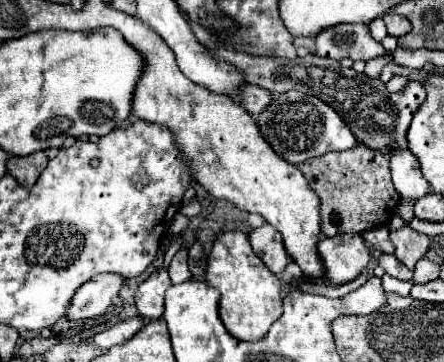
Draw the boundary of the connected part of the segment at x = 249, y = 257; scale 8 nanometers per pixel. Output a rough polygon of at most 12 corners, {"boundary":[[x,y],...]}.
{"boundary":[[243,231],[217,233],[205,283],[235,339],[281,317],[281,279]]}

